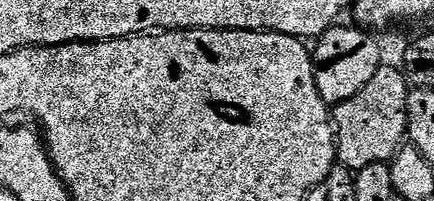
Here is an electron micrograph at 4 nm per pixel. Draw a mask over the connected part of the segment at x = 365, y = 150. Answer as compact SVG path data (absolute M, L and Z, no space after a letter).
M382 64L375 76L351 100L332 107L333 129L337 135L337 162L351 171L367 168L367 164L392 162L406 145L409 133L409 79L400 69Z

